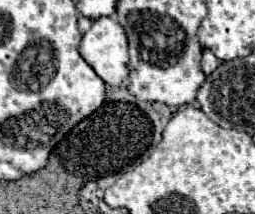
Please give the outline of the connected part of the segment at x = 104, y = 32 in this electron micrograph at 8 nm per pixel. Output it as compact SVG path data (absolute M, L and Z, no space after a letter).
M110 16L92 22L92 28L82 36L80 54L106 86L120 86L128 78L126 32Z

